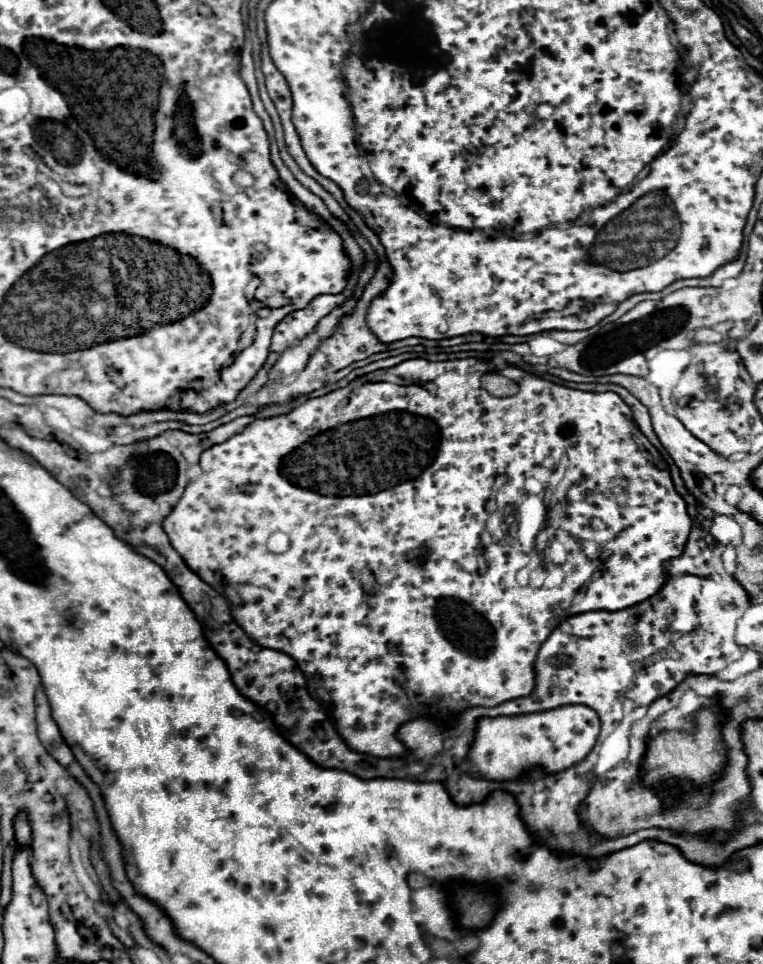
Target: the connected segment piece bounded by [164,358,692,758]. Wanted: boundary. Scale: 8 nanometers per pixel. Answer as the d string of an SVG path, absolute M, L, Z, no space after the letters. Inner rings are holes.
M414 358L414 360L406 360L406 362L402 362L402 364L400 364L400 366L394 366L394 368L390 368L390 374L394 374L394 376L396 376L396 378L398 378L398 382L400 382L400 384L388 384L388 382L364 382L364 384L362 384L362 386L358 386L358 388L356 388L356 384L350 384L350 386L352 386L352 388L350 388L350 386L346 386L346 388L340 388L340 390L334 390L334 392L330 392L330 394L326 394L326 396L320 396L320 398L310 398L310 400L306 400L306 402L304 402L304 404L300 404L300 406L298 406L298 408L296 408L296 410L292 410L292 412L290 412L290 414L286 414L286 416L276 416L276 418L266 418L266 420L260 420L260 418L256 418L256 420L254 420L254 422L252 422L252 424L250 424L250 426L248 426L248 428L246 428L246 430L244 430L244 432L242 432L242 434L236 434L236 436L232 436L232 438L230 438L230 440L228 440L228 442L224 442L224 444L216 444L216 446L212 446L212 448L208 448L208 450L206 450L206 452L204 452L204 454L202 454L202 458L200 458L200 468L202 468L202 476L200 476L200 478L198 478L198 480L194 480L194 482L190 482L190 484L188 484L188 486L186 486L186 490L184 490L184 494L182 494L182 498L180 498L180 500L178 500L178 504L176 504L176 506L174 506L174 510L172 510L172 514L170 514L170 516L168 516L168 518L166 518L166 520L164 520L164 530L166 530L166 534L168 534L168 536L170 536L170 542L172 542L172 546L174 546L174 548L176 548L176 552L178 552L178 554L180 554L180 556L182 556L182 558L184 558L184 560L186 560L186 564L188 564L188 568L190 568L190 570L192 570L192 572L196 572L196 574L198 574L198 576L200 576L200 578L202 578L202 580L204 580L204 582L210 582L210 584L212 584L212 578L214 578L214 576L216 576L216 574L220 574L220 576L222 576L222 578L224 578L224 584L226 584L226 586L232 586L232 588L234 588L234 590L236 590L236 592L238 592L238 594L240 594L240 596L242 596L242 600L244 600L244 606L242 606L242 608L232 608L232 614L234 614L234 620L236 620L236 622L238 622L238 624L240 624L240 626L242 626L242 628L244 628L244 630L246 630L246 634L248 634L248 636L250 636L250 638L252 638L252 640L254 640L254 642L258 642L258 644L260 644L260 646L266 646L266 648L272 648L272 650L278 650L278 652L286 652L286 654L288 654L288 656L292 656L292 658L294 658L294 660L296 660L296 662L298 662L298 668L300 668L300 670L302 670L302 672L304 672L304 676L306 676L306 680L308 680L308 692L310 692L310 696L314 696L314 700L318 700L318 702L320 702L320 704L322 704L322 706L324 706L324 710L326 710L326 712L328 712L328 716L330 716L330 718L332 718L332 722L334 722L334 726L336 726L336 730L338 730L338 734L340 734L340 736L342 736L342 738L344 738L344 740L346 740L346 744L348 744L348 746L350 746L350 748L352 748L352 750L356 750L356 752L364 752L364 754L372 754L372 756L378 756L378 758L394 758L394 756L402 756L402 754L404 754L404 746L402 746L402 744L400 744L400 742L398 742L398 740L396 740L396 736L394 736L394 734L396 734L396 728L398 728L398 726L400 726L400 724L402 724L402 722L406 722L406 720L410 720L410 718L416 718L416 716L422 716L422 714L440 714L440 716L442 716L442 714L450 714L450 712L458 712L458 710L464 710L464 708L470 708L470 706L498 706L498 704L502 704L502 702L506 702L506 700L514 700L514 698L518 698L518 696L528 696L528 694L530 694L530 692L532 692L532 690L534 690L534 668L532 668L532 664L534 664L534 660L536 660L536 654L538 654L538 648L540 648L540 646L542 646L542 642L544 642L544 640L546 640L546 638L548 638L548 636L550 636L550 632L552 632L552 630L554 630L554 628L556 628L556 626L558 626L558 624L560 624L560 622L562 622L562 620L566 620L566 618L570 618L570 616L574 616L574 614L582 614L582 612L590 612L590 610L624 610L624 608L628 608L628 606L634 606L634 604L638 604L638 602L642 602L642 600L646 600L646 598L650 598L650 596L654 596L654 594L656 594L656 592L658 592L658 590L660 590L660 586L662 586L662 584L664 584L664 582L666 582L666 572L664 572L664 566L662 566L662 564L664 564L664 562L668 562L668 560L672 560L672 558L676 558L676 556L680 556L680 554L682 554L682 552L684 552L684 546L686 546L686 538L688 538L688 534L690 534L690 526L692 526L692 522L690 522L690 516L688 516L688 512L686 512L686 502L684 502L684 500L682 500L682 496L678 496L678 494L676 494L676 490L674 490L674 484L672 484L672 480L670 480L670 472L668 472L668 466L666 466L666 462L664 462L664 460L662 460L662 458L660 458L660 456L658 456L658 452L656 452L656 450L654 450L654 448L652 448L652 446L650 446L650 460L648 460L648 454L646 454L646 452L644 452L644 450L642 450L642 448L640 448L640 446L638 446L638 444L636 444L636 440L634 440L634 432L636 432L636 430L638 430L638 428L636 428L636 424L634 424L634 420L632 420L632 410L630 410L630 408L628 408L628 406L626 406L626 404L624 404L624 400L622 400L622 398L620 398L620 396L616 396L616 394L614 394L614 392L606 392L606 394L594 394L594 392L580 392L580 390L572 390L572 388L566 388L566 386L562 386L562 384L554 384L554 382L548 382L548 380L542 380L542 378L538 378L538 376L534 376L534 374L528 374L528 372L524 372L524 370L520 370L520 368L514 368L514 366L510 366L510 368L504 368L504 370L502 370L502 374L504 374L504 376L506 376L506 378L510 378L510 380L514 380L514 382L516 382L516 384L518 384L518 386L520 386L520 390L518 390L518 394L516 394L516 396L510 396L510 398L496 398L496 396L492 396L492 394L488 394L488 392L486 392L486 390L484 390L484 388L482 388L482 384L480 384L480 376L482 376L482 374L480 374L480 372L476 372L476 374L464 374L464 376L462 376L462 378L460 378L460 382L454 382L454 384L452 384L452 386L450 386L450 388L446 388L446 390L442 390L442 362L428 362L428 360L422 360L422 358ZM428 384L432 384L432 386L434 386L434 388L436 388L436 390L428 390L428 388L426 388L426 386L428 386ZM364 406L370 406L370 412L374 412L374 416L368 416L368 418L362 418L362 416L364 416L364 414L366 414L366 410L364 410ZM548 456L552 456L552 458L554 458L554 460L555 460L555 461L556 461L556 468L555 468L555 470L554 470L554 471L553 471L553 472L552 472L552 471L551 471L551 470L549 470L549 469L547 469L547 468L545 468L545 467L544 467L544 466L542 466L542 463L543 463L543 462L544 462L544 460L546 460L546 458L548 458ZM562 456L568 456L568 458L572 458L572 460L577 460L577 462L574 462L574 464L575 464L575 465L570 465L570 466L568 466L568 467L567 467L567 468L565 468L565 469L563 469L563 468L561 468L561 467L559 467L559 466L558 466L558 464L559 464L559 462L560 462L560 458L562 458ZM550 475L551 475L551 479L550 479L550 481L549 481L549 484L548 484L548 487L547 487L547 488L546 488L546 490L545 490L545 496L544 496L544 501L545 501L545 502L546 502L546 503L547 503L547 505L549 505L549 507L551 507L551 506L553 506L553 505L555 505L555 504L557 504L557 503L559 503L559 502L560 502L560 501L563 501L563 502L564 502L564 501L565 501L565 502L566 502L566 501L567 501L567 500L566 500L566 494L567 494L567 491L568 491L568 489L569 489L569 488L570 488L570 487L571 487L571 486L572 486L572 485L574 485L574 484L577 484L577 483L578 483L578 484L577 484L577 487L579 487L579 488L573 488L573 489L587 489L587 490L586 490L586 491L585 491L585 492L586 492L586 494L598 494L598 512L582 512L582 516L590 516L590 514L594 514L594 516L598 516L598 518L600 518L600 520L602 520L602 522L604 522L604 524L602 524L602 530L598 530L598 534L592 534L592 536L590 536L590 534L576 534L576 536L574 536L574 534L572 534L572 548L570 548L570 560L568 560L568 562L566 562L566 564L564 564L564 562L565 562L565 561L566 561L566 559L567 559L567 554L568 554L568 553L567 553L567 551L566 551L566 548L565 548L565 546L564 546L564 545L563 545L563 543L561 543L561 542L560 542L560 541L559 541L559 536L558 536L558 534L560 534L560 532L562 532L562 530L564 530L564 532L566 532L566 520L564 520L564 518L563 518L563 520L562 520L562 523L561 523L561 525L560 525L560 526L559 526L559 528L557 528L557 529L556 529L556 530L546 530L546 528L547 528L547 527L545 527L545 529L543 529L543 530L541 530L541 531L540 531L540 532L546 532L546 536L548 536L548 546L546 546L546 548L544 548L544 550L542 550L542 552L541 552L541 553L542 553L542 555L541 555L541 556L542 556L542 558L543 558L543 559L544 559L544 558L545 558L545 556L546 556L546 557L547 557L547 558L549 558L549 559L551 559L551 560L552 560L552 562L553 562L553 563L554 563L554 564L557 564L557 565L556 565L556 566L555 566L555 567L554 567L554 568L553 568L553 570L551 570L551 571L549 571L549 572L548 572L548 577L547 577L547 576L546 576L546 580L545 580L545 581L544 581L544 587L545 587L545 588L548 588L548 589L550 589L550 588L555 588L555 587L560 587L560 588L556 588L556 590L544 590L544 592L542 592L542 594L540 594L540 592L538 592L538 590L532 590L532 592L528 592L528 594L526 594L526 588L522 588L522 586L518 586L518 582L516 582L516 578L514 578L514 574L516 574L516 570L512 570L512 568L487 568L487 567L488 567L488 564L487 564L487 563L488 563L488 562L487 562L487 560L486 560L486 558L485 558L485 555L484 555L484 554L485 554L485 548L486 548L486 550L487 550L487 549L488 549L488 547L489 547L489 546L495 546L495 543L497 543L497 542L500 542L500 541L502 541L502 540L503 540L503 539L502 539L502 538L504 538L504 536L505 536L505 534L506 534L506 528L507 528L507 526L506 526L506 525L505 525L505 522L504 522L504 521L502 521L502 522L500 522L500 521L499 521L499 519L498 519L498 516L500 516L500 517L503 517L503 519L504 519L504 518L505 518L505 509L506 509L506 507L507 507L507 506L508 506L508 505L512 505L512 504L513 504L513 503L514 503L514 502L515 502L515 501L516 501L516 498L519 498L519 494L520 494L520 492L522 492L522 490L520 490L520 488L522 488L522 484L524 484L524 480L526 480L526 478L530 478L530 476L534 476L534 478L536 478L536 479L538 479L538 480L540 480L540 482L543 482L543 483L544 483L544 484L546 484L546 482L547 482L547 481L548 481L548 480L549 480L549 478L550 478ZM582 475L583 475L583 478L584 478L584 479L585 479L585 481L593 481L593 483L592 483L592 486L586 486L586 485L585 485L585 484L584 484L584 483L579 483L579 481L580 481L580 480L581 480L581 478L582 478ZM628 514L630 514L630 518L632 518L632 524L636 524L636 522L638 522L638 520L640 520L640 534L620 534L620 532L622 532L622 530L624 530L624 528L626 528L626 526L624 526L624 522L626 522L626 518L628 518Z

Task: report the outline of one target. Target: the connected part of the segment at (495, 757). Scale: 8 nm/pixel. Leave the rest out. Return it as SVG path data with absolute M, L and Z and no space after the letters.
M562 706L546 712L534 712L526 716L496 716L496 718L480 718L476 724L476 734L472 746L466 756L468 772L476 778L506 782L518 780L526 768L546 768L546 772L562 772L562 768L570 768L582 762L594 748L600 732L598 714L588 706Z

